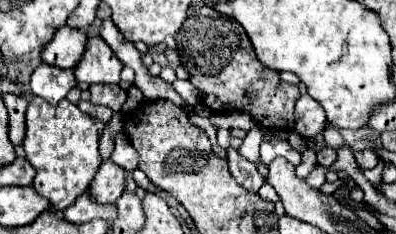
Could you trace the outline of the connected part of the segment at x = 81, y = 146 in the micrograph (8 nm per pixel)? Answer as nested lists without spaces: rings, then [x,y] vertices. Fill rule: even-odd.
[[[33,98],[27,106],[25,122],[27,132],[23,148],[27,160],[37,170],[33,188],[45,196],[55,210],[65,210],[89,188],[99,164],[103,162],[97,150],[99,130],[95,126],[95,120],[83,114],[69,100],[61,100],[61,104],[55,108],[41,98]]]

